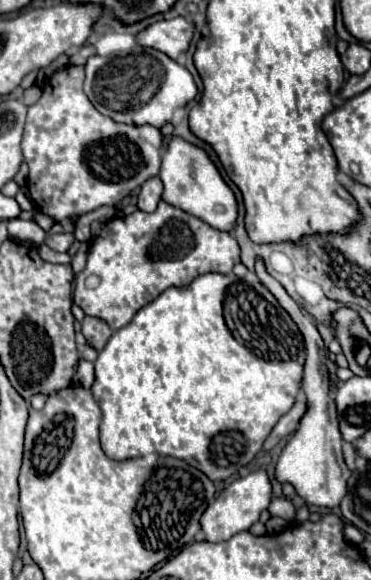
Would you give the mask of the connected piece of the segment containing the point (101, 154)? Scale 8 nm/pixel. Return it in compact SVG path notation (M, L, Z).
M67 65L67 67L55 71L55 73L49 77L49 81L47 81L47 85L45 85L45 89L43 89L41 99L29 107L27 123L25 123L25 131L23 131L23 143L21 143L23 159L25 159L27 167L29 167L29 177L27 177L29 193L31 193L33 201L35 201L37 209L43 211L43 213L47 213L47 215L51 215L51 217L55 217L59 223L67 223L71 217L85 215L85 213L89 213L89 211L93 211L93 209L97 209L97 207L103 207L103 205L111 205L111 207L113 207L113 205L121 203L135 187L143 185L149 177L157 175L159 165L161 165L161 151L159 151L159 147L163 145L163 135L161 135L161 131L159 131L157 127L151 127L151 125L141 125L141 127L139 127L139 125L115 123L113 119L107 119L105 115L101 115L99 111L95 111L93 103L91 103L91 101L87 99L87 95L83 93L83 75L85 75L83 65Z

